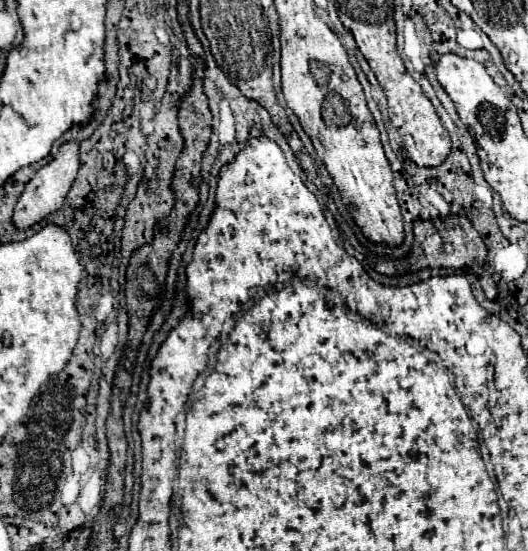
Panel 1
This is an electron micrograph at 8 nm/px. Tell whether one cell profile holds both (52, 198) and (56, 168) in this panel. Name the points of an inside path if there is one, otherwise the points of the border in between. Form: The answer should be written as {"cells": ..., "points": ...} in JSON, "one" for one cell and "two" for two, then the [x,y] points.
{"cells":"one","points":[[51,183]]}

